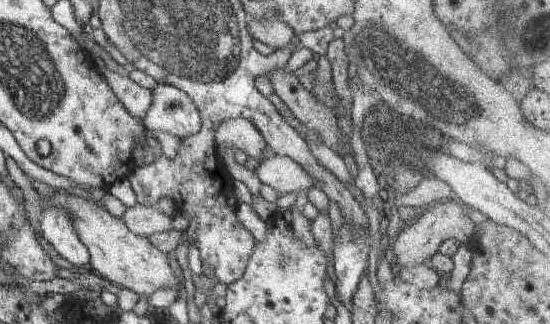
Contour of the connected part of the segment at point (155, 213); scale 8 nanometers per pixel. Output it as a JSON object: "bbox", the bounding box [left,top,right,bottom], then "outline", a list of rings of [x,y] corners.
{"bbox":[122,203,179,237],"outline":[[[138,203],[126,208],[122,219],[134,233],[144,237],[179,226],[177,219],[164,214],[160,207],[153,208]]]}

